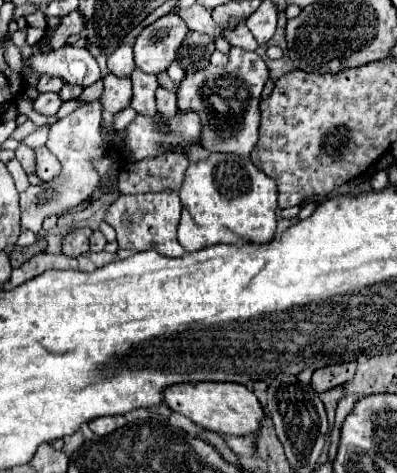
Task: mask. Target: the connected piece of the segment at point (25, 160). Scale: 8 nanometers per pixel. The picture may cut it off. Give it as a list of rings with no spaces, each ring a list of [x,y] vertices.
[[[20,144],[16,148],[16,158],[22,164],[22,168],[26,170],[26,174],[34,174],[34,150],[28,148],[26,144]]]

